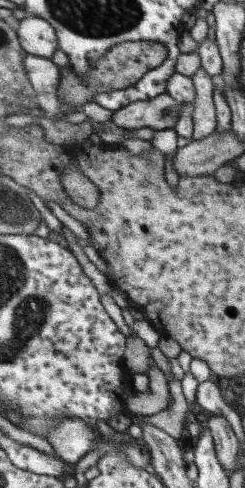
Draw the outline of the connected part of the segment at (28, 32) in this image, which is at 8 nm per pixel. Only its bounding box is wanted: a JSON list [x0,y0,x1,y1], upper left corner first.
[17,16,60,59]

